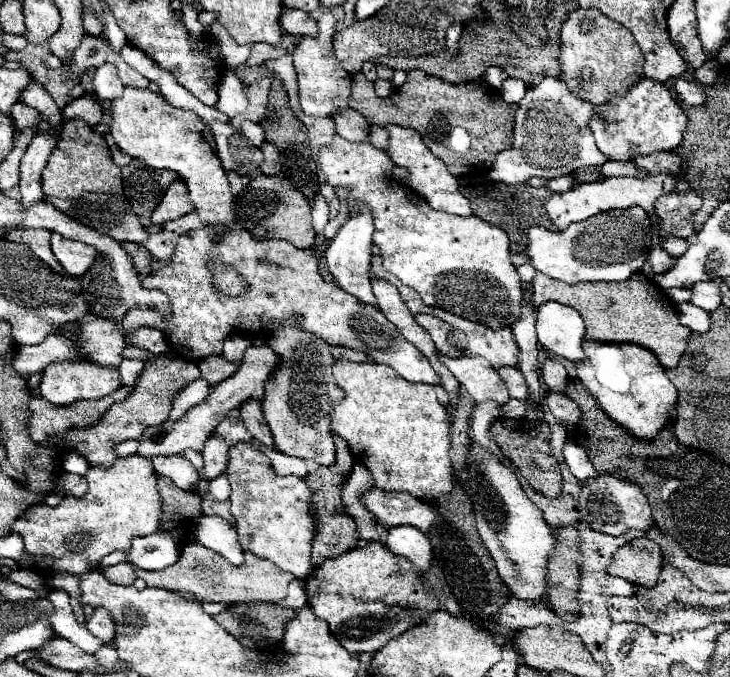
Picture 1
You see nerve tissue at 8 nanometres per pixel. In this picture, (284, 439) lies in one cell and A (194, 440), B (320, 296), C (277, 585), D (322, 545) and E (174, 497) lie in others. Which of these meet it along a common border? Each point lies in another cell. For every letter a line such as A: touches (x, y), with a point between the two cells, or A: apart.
A: touches (272, 370)
B: touches (303, 328)
C: apart
D: touches (334, 453)
E: apart

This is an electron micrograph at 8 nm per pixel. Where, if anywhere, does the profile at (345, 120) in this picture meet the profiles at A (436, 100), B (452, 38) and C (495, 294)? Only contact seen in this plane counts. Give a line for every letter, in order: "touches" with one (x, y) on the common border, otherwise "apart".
A: touches (361, 114)
B: apart
C: touches (350, 140)

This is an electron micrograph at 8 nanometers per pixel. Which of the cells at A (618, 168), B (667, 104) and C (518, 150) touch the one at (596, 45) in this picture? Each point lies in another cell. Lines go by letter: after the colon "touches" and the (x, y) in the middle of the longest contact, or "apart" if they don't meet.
A: apart
B: touches (620, 93)
C: touches (574, 93)

